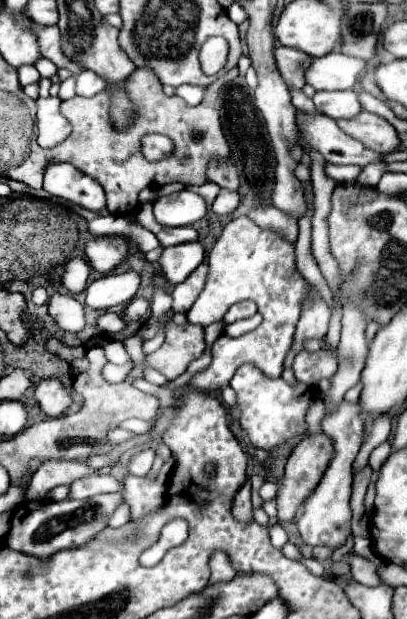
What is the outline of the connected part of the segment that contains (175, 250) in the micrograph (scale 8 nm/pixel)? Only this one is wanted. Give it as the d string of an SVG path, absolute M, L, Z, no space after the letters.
M189 242L163 250L157 258L157 264L167 286L177 286L203 262L203 258L203 246L199 242Z

